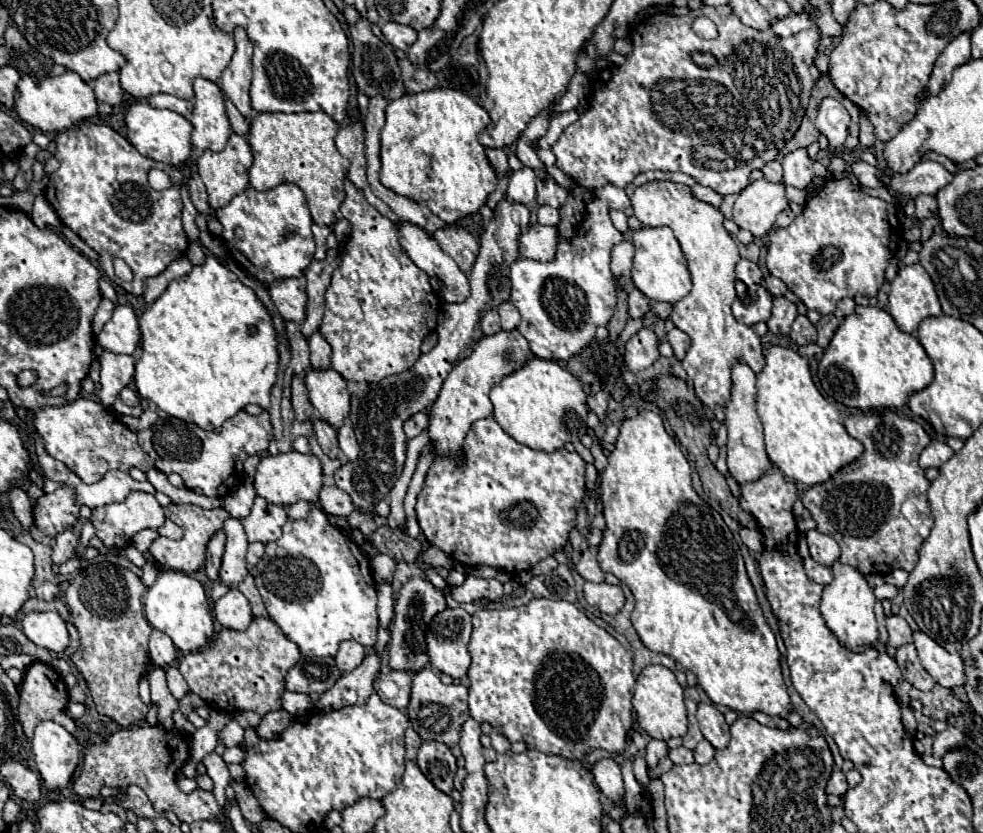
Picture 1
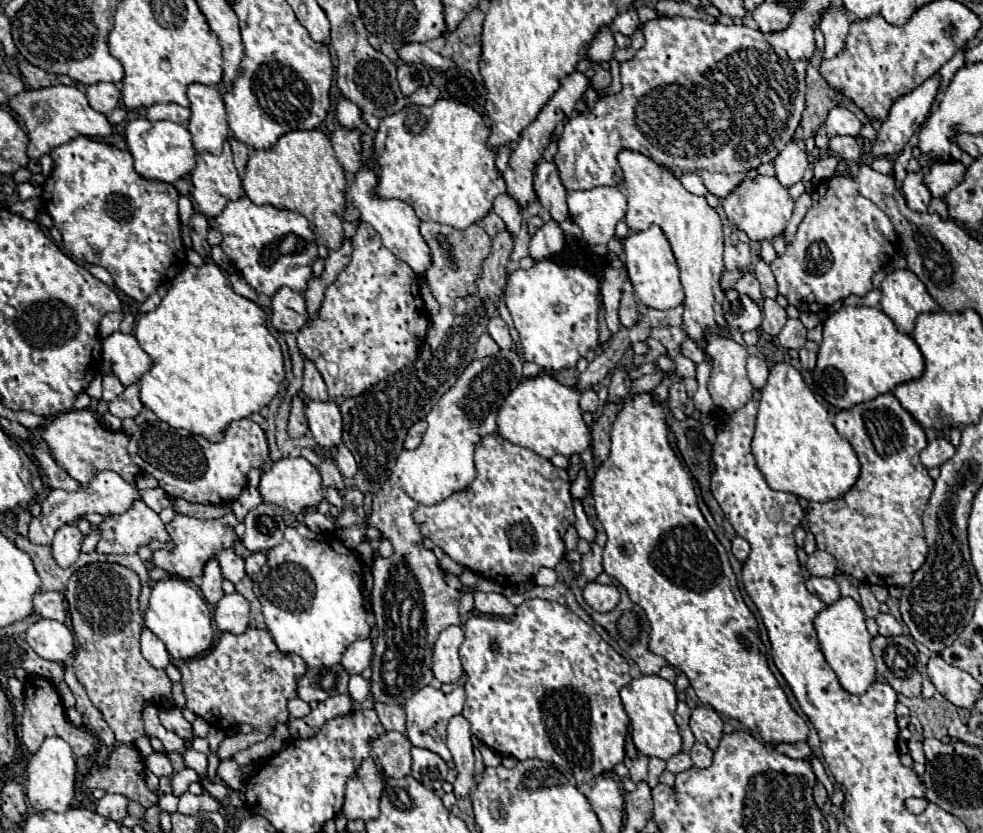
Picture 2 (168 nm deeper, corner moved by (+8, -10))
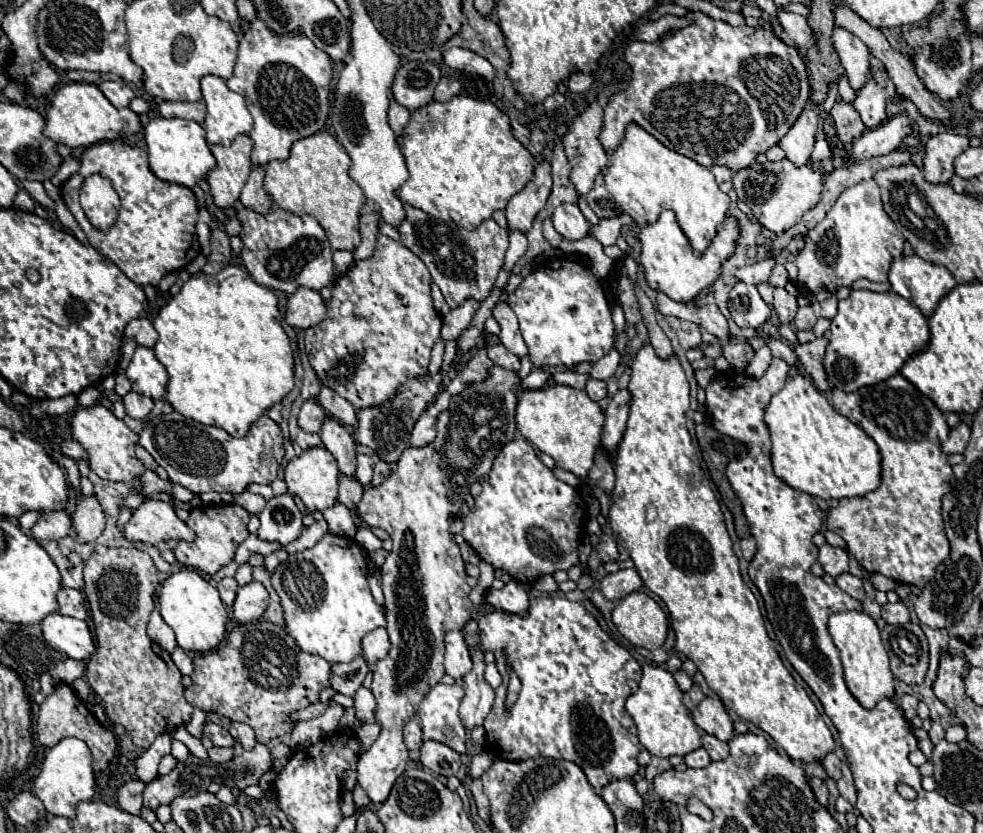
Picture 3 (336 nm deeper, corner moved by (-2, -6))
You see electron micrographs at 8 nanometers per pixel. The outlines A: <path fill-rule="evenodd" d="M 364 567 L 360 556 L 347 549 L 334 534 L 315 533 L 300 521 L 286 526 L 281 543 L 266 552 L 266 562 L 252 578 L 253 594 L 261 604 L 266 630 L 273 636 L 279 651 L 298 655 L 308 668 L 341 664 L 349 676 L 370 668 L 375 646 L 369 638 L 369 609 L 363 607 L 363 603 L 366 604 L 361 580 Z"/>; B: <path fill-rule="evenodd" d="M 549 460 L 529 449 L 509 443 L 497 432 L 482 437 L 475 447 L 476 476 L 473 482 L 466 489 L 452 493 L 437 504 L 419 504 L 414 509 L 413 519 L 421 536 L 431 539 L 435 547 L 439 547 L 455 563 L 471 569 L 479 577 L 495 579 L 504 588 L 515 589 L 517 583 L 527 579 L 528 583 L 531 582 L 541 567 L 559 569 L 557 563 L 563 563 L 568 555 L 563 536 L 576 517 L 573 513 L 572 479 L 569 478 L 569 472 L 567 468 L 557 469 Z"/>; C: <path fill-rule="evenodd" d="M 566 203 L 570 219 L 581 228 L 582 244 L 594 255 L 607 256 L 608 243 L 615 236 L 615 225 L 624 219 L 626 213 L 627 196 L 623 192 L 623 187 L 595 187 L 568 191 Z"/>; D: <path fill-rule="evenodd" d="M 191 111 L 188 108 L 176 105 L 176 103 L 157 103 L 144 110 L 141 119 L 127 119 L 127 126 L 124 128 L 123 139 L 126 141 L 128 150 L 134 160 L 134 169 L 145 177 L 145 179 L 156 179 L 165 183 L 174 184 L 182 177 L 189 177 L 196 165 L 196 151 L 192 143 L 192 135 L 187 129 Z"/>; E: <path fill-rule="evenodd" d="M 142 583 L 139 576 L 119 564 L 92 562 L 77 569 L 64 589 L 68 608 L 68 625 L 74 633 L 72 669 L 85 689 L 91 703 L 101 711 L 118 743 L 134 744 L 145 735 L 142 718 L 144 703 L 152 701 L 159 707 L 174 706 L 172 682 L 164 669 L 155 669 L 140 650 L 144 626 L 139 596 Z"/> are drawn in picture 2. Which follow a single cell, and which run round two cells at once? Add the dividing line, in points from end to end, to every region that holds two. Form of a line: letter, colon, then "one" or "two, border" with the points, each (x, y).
A: two, border (368, 638), (355, 640), (340, 656), (340, 663)
B: one
C: one
D: two, border (143, 116), (150, 120), (172, 120), (186, 126)
E: one

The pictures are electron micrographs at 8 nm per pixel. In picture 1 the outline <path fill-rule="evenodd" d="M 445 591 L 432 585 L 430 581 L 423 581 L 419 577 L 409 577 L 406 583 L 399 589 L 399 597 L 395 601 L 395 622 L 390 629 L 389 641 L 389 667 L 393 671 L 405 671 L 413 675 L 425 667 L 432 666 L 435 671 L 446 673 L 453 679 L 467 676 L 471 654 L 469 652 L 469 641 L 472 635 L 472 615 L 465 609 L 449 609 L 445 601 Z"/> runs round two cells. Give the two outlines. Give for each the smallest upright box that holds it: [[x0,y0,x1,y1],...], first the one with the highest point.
[[389,577,448,675],[426,609,472,679]]

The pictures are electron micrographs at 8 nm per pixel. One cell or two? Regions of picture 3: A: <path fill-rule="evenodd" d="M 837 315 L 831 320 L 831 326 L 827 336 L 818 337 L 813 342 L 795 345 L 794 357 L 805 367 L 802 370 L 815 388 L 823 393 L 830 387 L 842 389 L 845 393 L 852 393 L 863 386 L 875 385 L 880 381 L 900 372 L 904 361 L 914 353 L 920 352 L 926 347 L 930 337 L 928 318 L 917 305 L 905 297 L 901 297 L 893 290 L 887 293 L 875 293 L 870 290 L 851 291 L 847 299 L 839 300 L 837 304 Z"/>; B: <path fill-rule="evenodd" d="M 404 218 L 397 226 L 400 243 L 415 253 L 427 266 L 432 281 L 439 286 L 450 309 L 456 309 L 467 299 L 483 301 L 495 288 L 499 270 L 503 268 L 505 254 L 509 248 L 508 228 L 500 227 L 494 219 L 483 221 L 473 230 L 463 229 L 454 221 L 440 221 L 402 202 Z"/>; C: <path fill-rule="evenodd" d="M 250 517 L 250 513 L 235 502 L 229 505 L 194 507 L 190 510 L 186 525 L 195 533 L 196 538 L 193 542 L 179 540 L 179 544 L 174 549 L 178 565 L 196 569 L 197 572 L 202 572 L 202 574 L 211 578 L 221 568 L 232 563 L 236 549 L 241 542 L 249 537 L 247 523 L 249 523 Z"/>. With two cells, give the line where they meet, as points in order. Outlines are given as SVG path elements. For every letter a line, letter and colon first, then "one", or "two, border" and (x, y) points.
A: two, border (827, 336), (822, 363), (826, 372), (827, 382), (831, 386)
B: one
C: one

